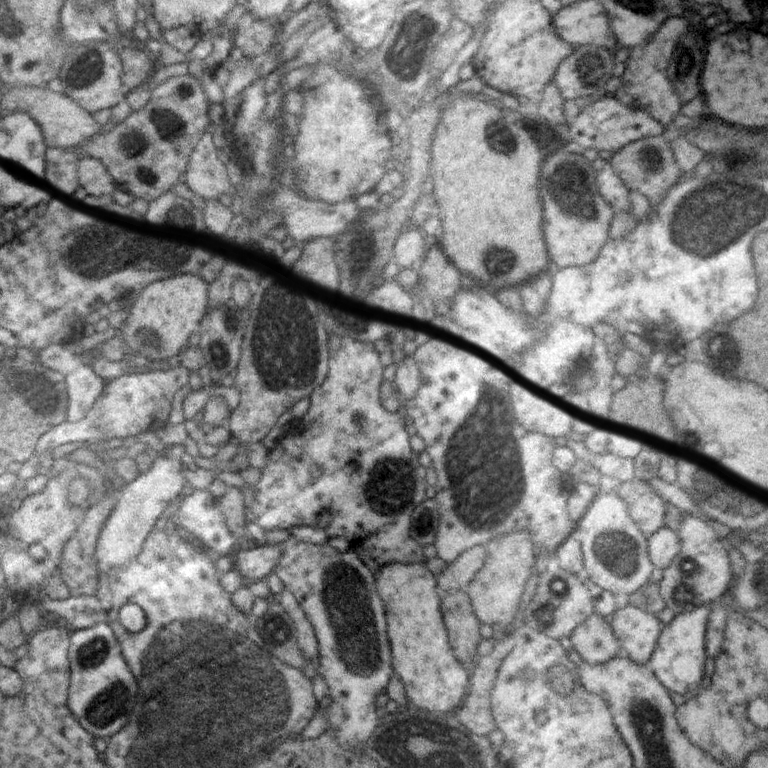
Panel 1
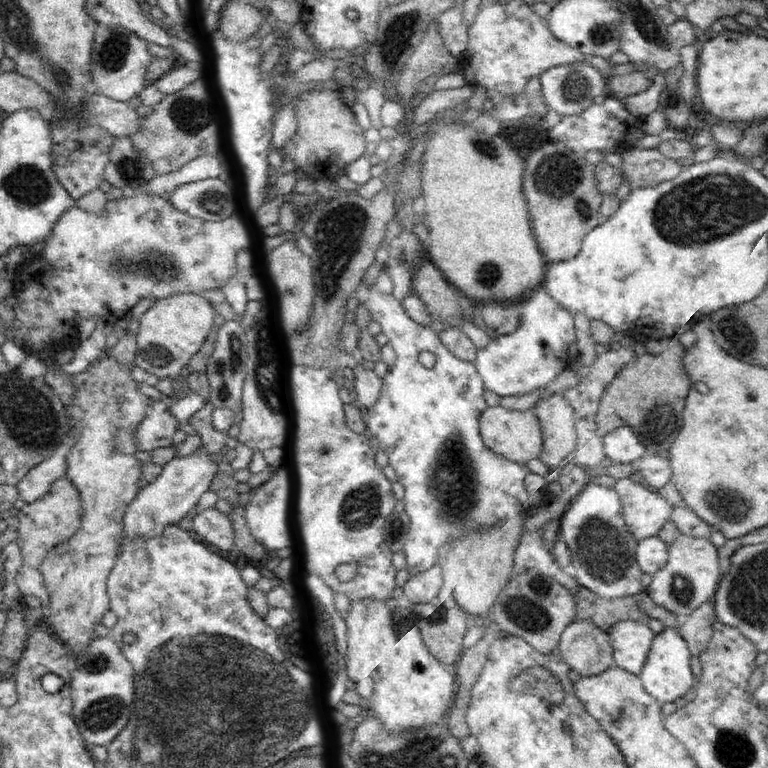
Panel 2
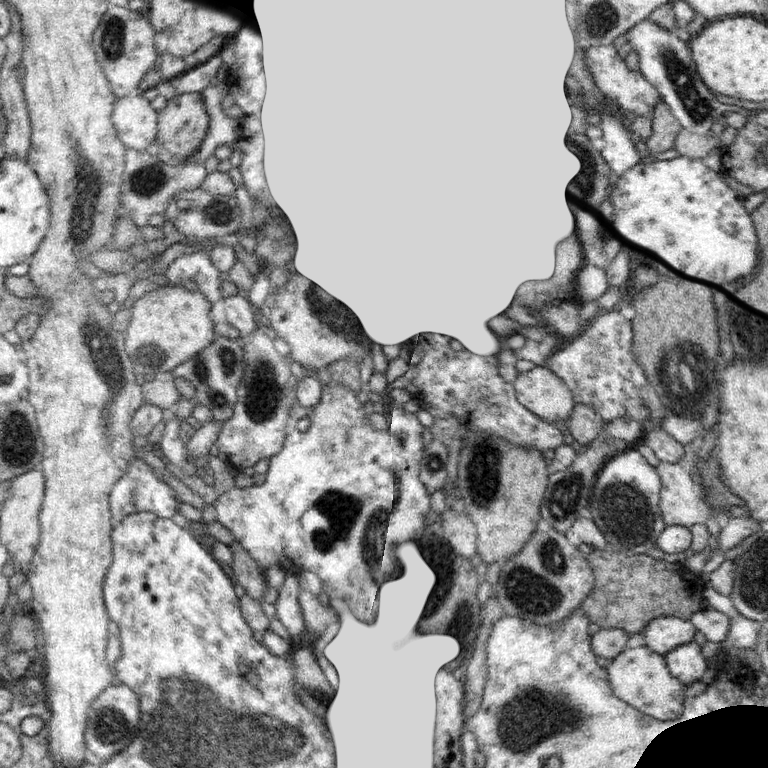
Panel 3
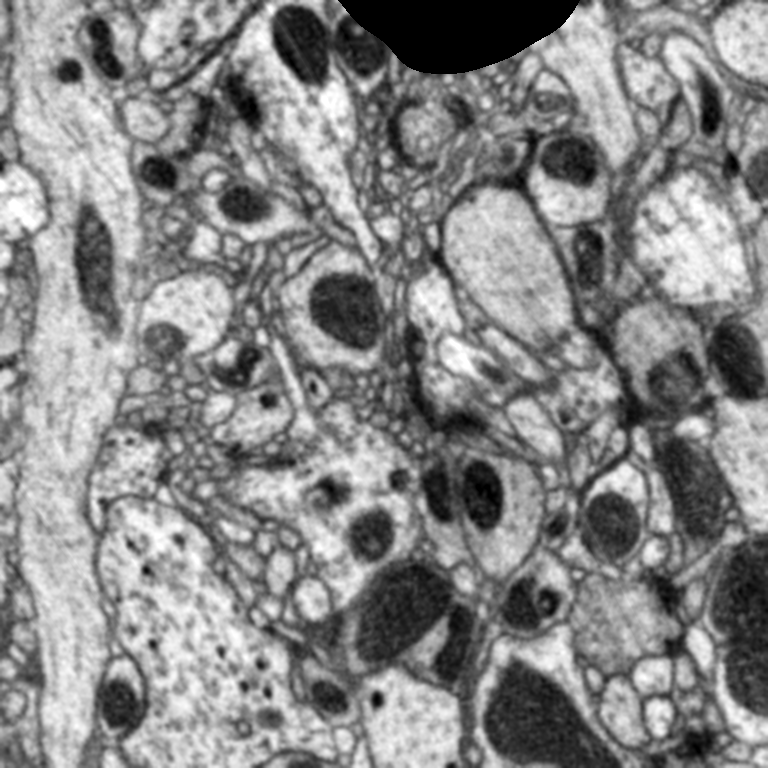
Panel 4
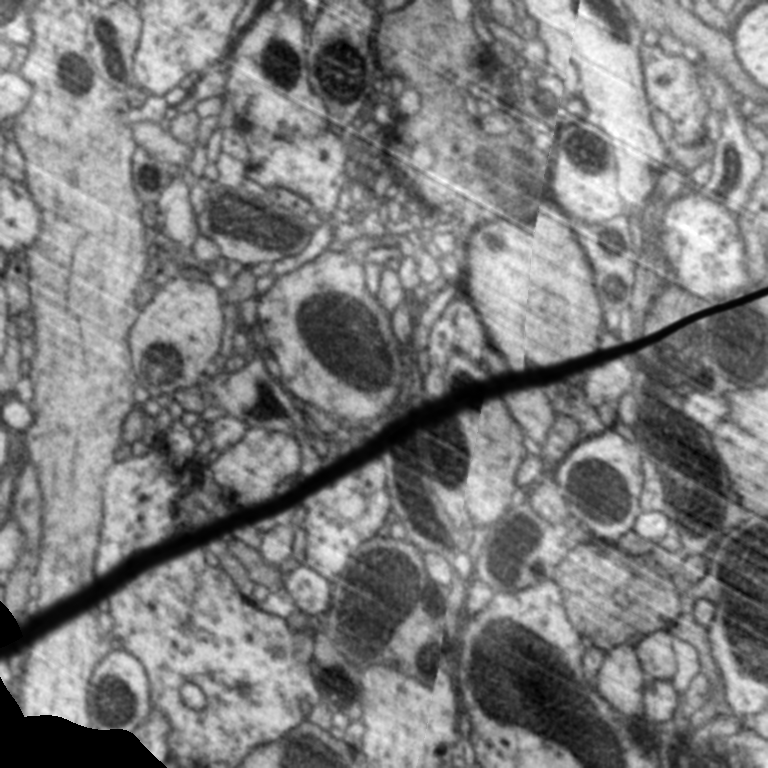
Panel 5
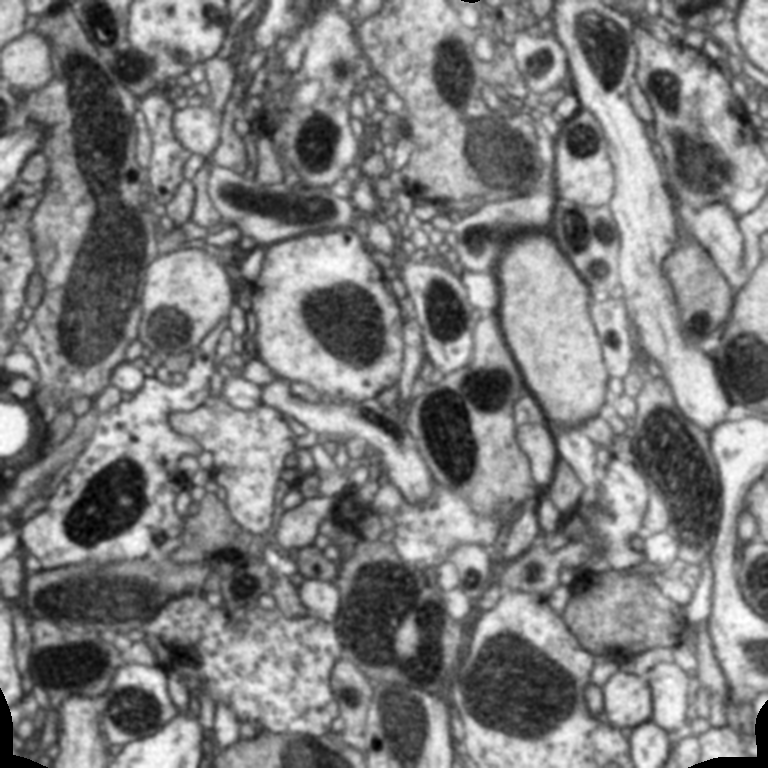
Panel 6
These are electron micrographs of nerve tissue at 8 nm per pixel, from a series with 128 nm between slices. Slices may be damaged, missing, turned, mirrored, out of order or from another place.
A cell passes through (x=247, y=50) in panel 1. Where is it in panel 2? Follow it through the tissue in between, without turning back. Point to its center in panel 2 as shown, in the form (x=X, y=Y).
(x=239, y=21)

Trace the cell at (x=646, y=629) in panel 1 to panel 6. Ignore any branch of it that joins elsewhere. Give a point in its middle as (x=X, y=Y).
(x=670, y=686)

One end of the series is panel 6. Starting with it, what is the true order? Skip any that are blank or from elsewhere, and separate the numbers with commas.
6, 5, 4, 3, 2, 1

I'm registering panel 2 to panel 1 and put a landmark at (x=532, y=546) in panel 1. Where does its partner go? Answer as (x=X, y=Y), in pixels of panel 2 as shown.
(x=520, y=549)

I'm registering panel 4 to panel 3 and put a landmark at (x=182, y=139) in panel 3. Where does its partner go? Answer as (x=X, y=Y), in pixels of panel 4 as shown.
(x=183, y=134)

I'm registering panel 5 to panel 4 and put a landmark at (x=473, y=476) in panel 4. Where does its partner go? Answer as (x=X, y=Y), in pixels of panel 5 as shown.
(x=443, y=451)

